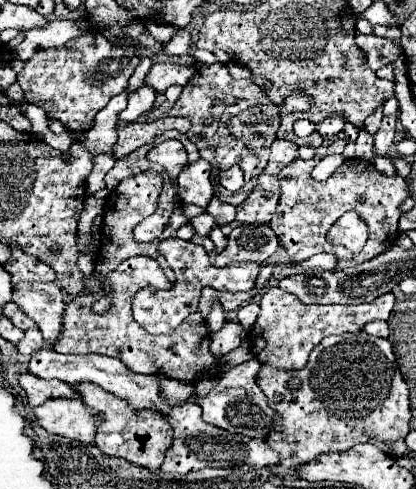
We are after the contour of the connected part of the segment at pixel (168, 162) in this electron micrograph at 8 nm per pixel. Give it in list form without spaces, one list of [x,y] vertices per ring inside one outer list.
[[[165,140],[159,146],[153,146],[153,150],[147,154],[147,158],[155,164],[161,164],[165,172],[169,174],[171,182],[177,178],[181,168],[187,164],[187,152],[179,140]]]

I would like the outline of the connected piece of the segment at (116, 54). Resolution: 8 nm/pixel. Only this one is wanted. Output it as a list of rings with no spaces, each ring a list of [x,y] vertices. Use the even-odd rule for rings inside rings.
[[[83,34],[73,38],[63,48],[39,50],[25,62],[23,72],[17,76],[23,88],[25,100],[45,108],[47,118],[55,118],[65,124],[67,130],[87,130],[95,114],[107,106],[111,96],[125,90],[127,80],[139,66],[137,54],[125,54],[117,50],[103,34]]]

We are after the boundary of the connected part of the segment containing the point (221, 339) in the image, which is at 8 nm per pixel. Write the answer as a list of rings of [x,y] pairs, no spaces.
[[[225,320],[221,330],[217,330],[215,334],[211,334],[211,350],[217,358],[229,354],[231,350],[239,348],[241,346],[241,340],[243,340],[245,332],[243,332],[243,326],[239,322],[233,322],[233,320]]]

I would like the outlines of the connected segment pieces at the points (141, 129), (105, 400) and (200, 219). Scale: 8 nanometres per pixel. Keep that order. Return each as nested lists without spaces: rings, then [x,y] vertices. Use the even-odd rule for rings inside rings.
[[[159,118],[153,122],[133,122],[133,124],[119,124],[117,126],[117,142],[113,146],[113,156],[123,158],[131,150],[137,150],[143,144],[153,142],[155,136],[167,132],[167,130],[179,130],[187,132],[189,130],[189,120],[187,118]]]
[[[79,384],[75,388],[79,394],[81,394],[81,400],[97,410],[99,414],[103,414],[105,422],[107,422],[107,428],[119,428],[119,444],[123,444],[123,458],[131,464],[137,464],[137,466],[145,466],[153,472],[159,470],[161,462],[163,462],[163,456],[165,456],[165,450],[171,446],[171,426],[163,422],[161,416],[157,416],[157,412],[149,412],[149,410],[141,410],[141,412],[135,412],[129,408],[129,404],[121,398],[117,398],[115,394],[109,394],[105,392],[103,388],[99,388],[97,384]]]
[[[207,212],[201,214],[201,216],[197,216],[197,218],[193,218],[193,220],[189,220],[189,222],[191,222],[193,228],[197,230],[197,234],[201,234],[201,236],[209,236],[209,232],[215,228],[213,216],[209,216]]]

